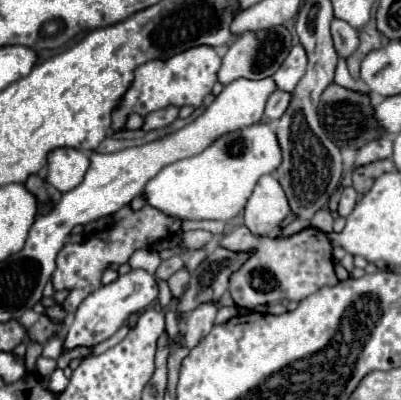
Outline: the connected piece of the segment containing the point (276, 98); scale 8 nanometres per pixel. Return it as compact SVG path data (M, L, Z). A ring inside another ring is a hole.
M275 90L275 92L269 96L267 104L265 104L265 118L271 120L271 122L279 120L287 106L289 106L289 94L285 94L285 92L281 92L281 90Z

